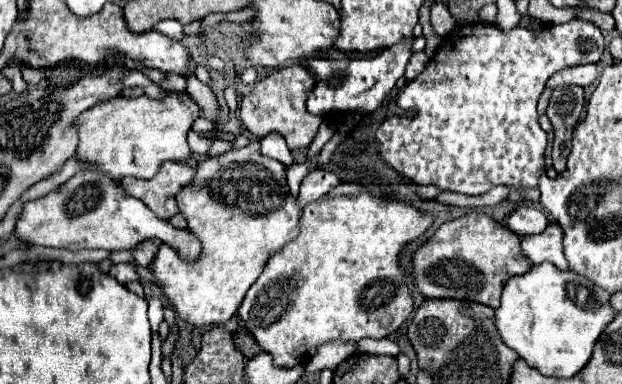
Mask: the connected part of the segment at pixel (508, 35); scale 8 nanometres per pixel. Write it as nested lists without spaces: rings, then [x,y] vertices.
[[[573,18],[567,24],[559,24],[559,26],[549,26],[543,28],[541,32],[533,32],[529,28],[521,28],[515,26],[511,30],[503,30],[495,24],[467,24],[467,26],[457,26],[451,34],[447,34],[443,38],[443,44],[439,46],[437,54],[429,60],[429,64],[425,66],[425,70],[411,82],[407,82],[407,86],[399,92],[397,96],[397,106],[401,108],[399,116],[387,118],[379,130],[377,130],[377,142],[381,146],[381,154],[383,158],[403,176],[411,178],[417,184],[435,184],[441,190],[453,190],[453,192],[461,192],[461,194],[485,194],[487,190],[491,190],[493,186],[505,184],[505,186],[517,186],[519,190],[523,188],[535,188],[537,180],[539,180],[539,170],[543,166],[543,152],[547,146],[547,134],[541,130],[539,120],[537,120],[537,102],[539,96],[545,88],[545,82],[559,70],[565,68],[573,68],[573,66],[583,66],[583,64],[591,64],[591,62],[599,62],[601,54],[603,54],[605,42],[603,42],[603,34],[601,30],[585,20],[577,20]]]

